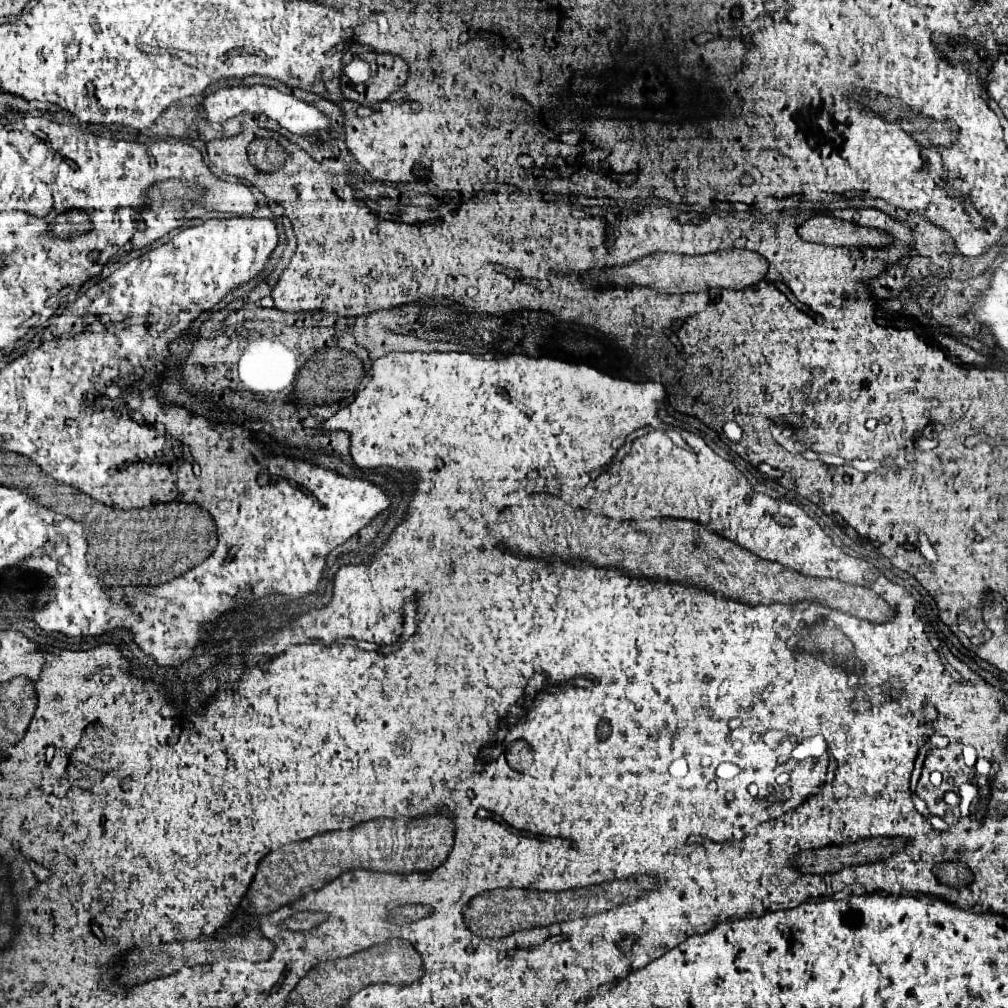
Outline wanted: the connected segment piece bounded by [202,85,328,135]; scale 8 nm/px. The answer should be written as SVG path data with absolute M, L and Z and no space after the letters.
M266 85L226 87L226 89L220 89L212 95L208 95L202 105L206 109L206 117L212 123L220 123L224 119L230 119L230 117L242 113L242 111L250 111L250 113L266 113L270 119L280 123L280 127L284 127L292 133L298 133L298 135L316 135L318 131L326 131L326 127L328 127L328 119L316 107L308 105L302 99L296 99L294 95L280 93L278 89L272 89Z

